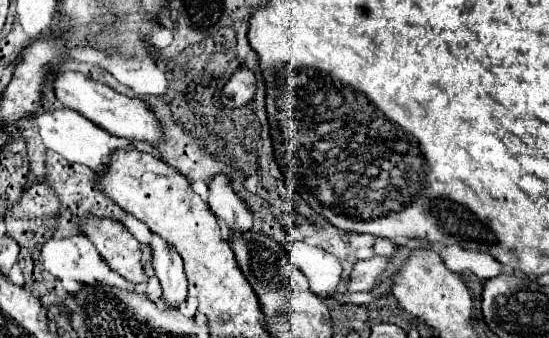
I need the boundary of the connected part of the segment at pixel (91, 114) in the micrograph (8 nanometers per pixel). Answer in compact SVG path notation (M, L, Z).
M76 71L58 73L54 77L54 93L64 107L70 107L78 111L80 115L86 115L90 121L98 123L112 135L118 135L130 141L146 141L146 143L156 143L162 139L160 123L156 121L154 113L142 99L130 99L126 95L120 95L108 85L94 81L82 73L76 73Z

